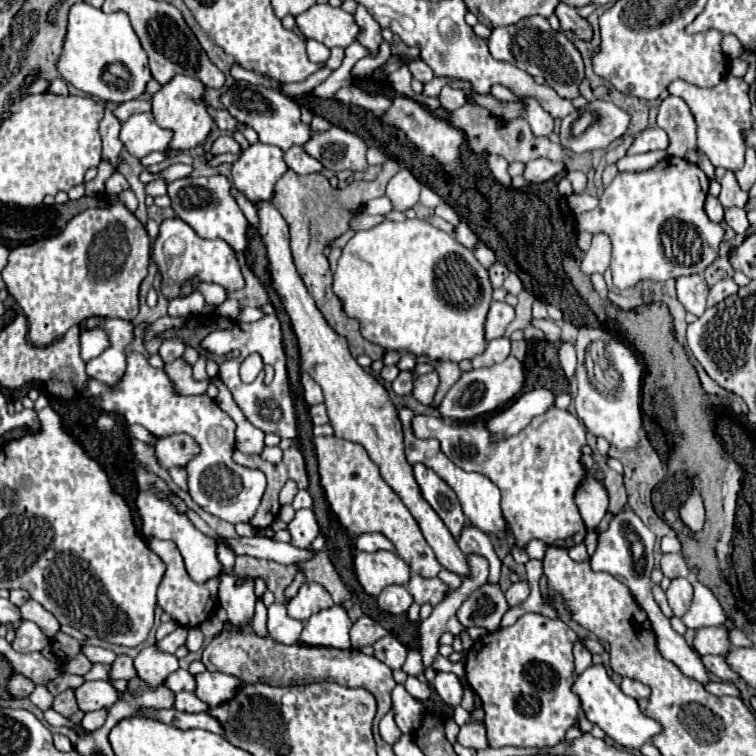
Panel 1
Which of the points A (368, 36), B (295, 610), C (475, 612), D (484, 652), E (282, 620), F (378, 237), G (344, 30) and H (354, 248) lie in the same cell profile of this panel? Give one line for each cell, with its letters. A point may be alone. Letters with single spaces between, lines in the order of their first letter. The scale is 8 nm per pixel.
A
B
C
D
E
F H
G

